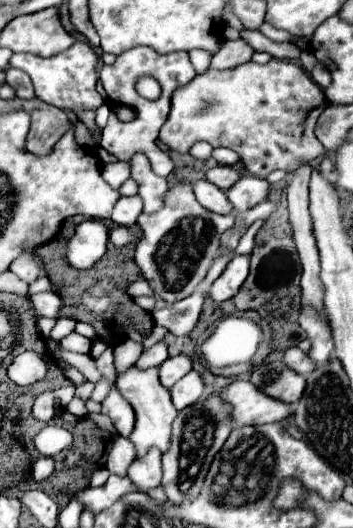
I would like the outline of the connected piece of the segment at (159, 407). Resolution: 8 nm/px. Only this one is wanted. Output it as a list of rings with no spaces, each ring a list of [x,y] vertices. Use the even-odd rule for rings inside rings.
[[[133,366],[125,374],[117,376],[117,386],[119,386],[119,392],[127,398],[127,402],[131,402],[135,416],[137,416],[135,430],[129,436],[137,448],[137,456],[139,458],[145,456],[149,448],[159,448],[161,454],[165,454],[169,450],[169,444],[171,444],[171,424],[177,418],[177,410],[171,402],[169,390],[163,390],[163,386],[159,382],[157,368],[135,370],[135,366]]]

